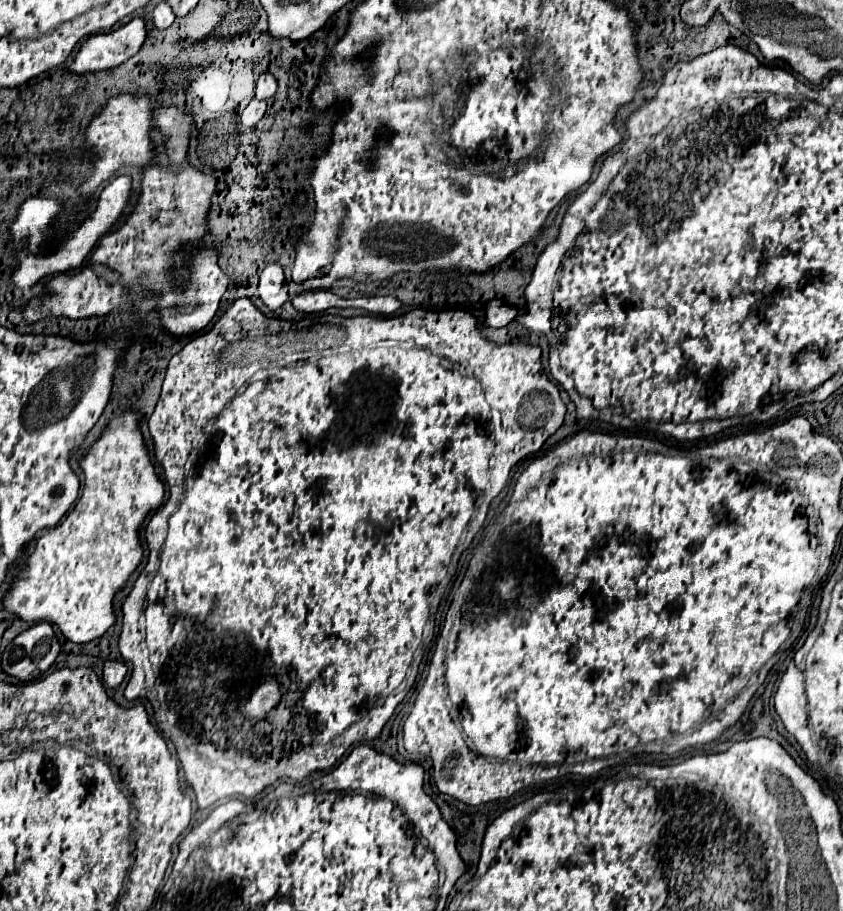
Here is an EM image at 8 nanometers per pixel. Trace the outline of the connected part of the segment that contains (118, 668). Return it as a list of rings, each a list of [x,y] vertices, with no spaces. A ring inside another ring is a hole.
[[[113,660],[105,662],[103,680],[105,680],[105,684],[107,684],[109,688],[117,688],[117,686],[123,682],[125,674],[127,674],[127,668],[125,668],[123,662],[113,662]]]

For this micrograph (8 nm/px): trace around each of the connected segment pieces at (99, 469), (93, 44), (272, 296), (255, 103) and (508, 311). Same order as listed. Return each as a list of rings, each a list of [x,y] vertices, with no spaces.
[[[131,410],[115,416],[103,430],[103,434],[91,444],[89,452],[79,460],[79,466],[85,474],[85,488],[81,498],[75,502],[73,510],[59,522],[59,526],[43,532],[37,538],[35,550],[25,560],[13,586],[1,596],[3,610],[19,616],[25,622],[53,622],[59,626],[65,640],[75,644],[87,644],[95,638],[101,638],[115,624],[113,598],[125,588],[129,576],[143,560],[139,538],[141,524],[151,510],[163,504],[165,496],[165,486],[151,462],[139,428],[139,420],[141,414]]]
[[[133,18],[131,22],[117,30],[89,36],[81,44],[73,64],[67,70],[75,74],[87,74],[117,68],[119,64],[137,54],[143,40],[145,40],[143,18]]]
[[[269,264],[259,278],[259,298],[269,310],[277,310],[287,302],[287,286],[283,268],[279,264]]]
[[[251,100],[249,106],[243,110],[241,114],[241,124],[243,126],[255,126],[263,116],[265,116],[265,110],[267,110],[267,102],[263,100]]]
[[[489,302],[487,304],[487,318],[485,324],[491,328],[503,328],[509,322],[513,322],[521,314],[519,308],[505,304],[505,302]]]

